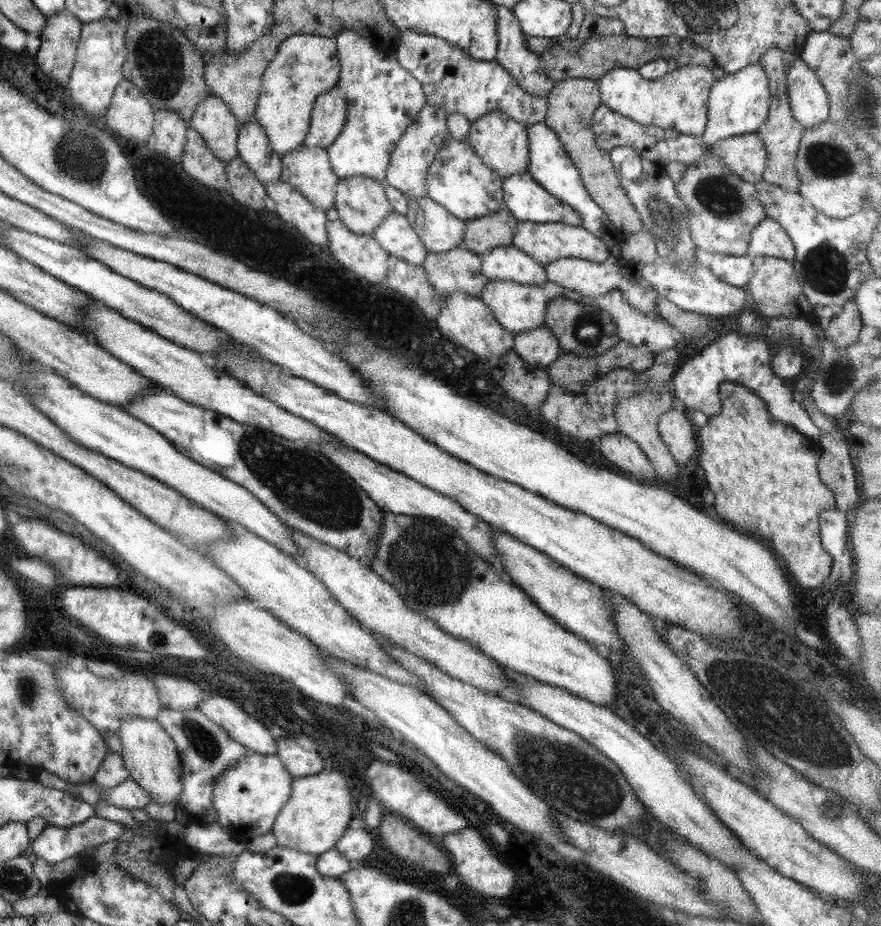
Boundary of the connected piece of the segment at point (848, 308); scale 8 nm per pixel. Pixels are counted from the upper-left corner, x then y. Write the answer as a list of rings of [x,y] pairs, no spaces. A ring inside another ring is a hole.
[[[848,301],[841,311],[832,317],[829,326],[825,328],[826,338],[834,342],[839,349],[846,348],[860,340],[862,324],[863,320],[856,302]]]

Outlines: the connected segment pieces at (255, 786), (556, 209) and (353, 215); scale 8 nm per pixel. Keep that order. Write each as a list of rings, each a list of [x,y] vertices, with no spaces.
[[[250,752],[215,780],[215,823],[233,839],[241,841],[271,832],[278,813],[292,794],[293,780],[293,776],[284,768],[277,755]]]
[[[528,171],[503,179],[503,201],[518,222],[581,226],[578,213],[542,188]]]
[[[367,176],[341,179],[335,194],[335,208],[350,232],[366,237],[372,236],[392,211],[383,182]]]

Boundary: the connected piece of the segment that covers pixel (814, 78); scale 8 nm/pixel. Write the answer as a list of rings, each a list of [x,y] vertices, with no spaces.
[[[799,55],[787,72],[787,91],[792,114],[804,128],[829,118],[828,93],[819,76]]]

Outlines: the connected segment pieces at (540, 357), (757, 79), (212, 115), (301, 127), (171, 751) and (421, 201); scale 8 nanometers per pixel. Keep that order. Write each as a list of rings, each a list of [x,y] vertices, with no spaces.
[[[545,325],[515,334],[513,350],[532,369],[546,369],[562,353],[559,340]]]
[[[759,63],[715,79],[708,93],[707,123],[700,136],[703,144],[711,147],[731,136],[756,133],[768,118],[770,99],[769,80]]]
[[[211,95],[201,101],[191,120],[191,128],[202,135],[210,152],[224,163],[239,156],[239,127],[228,105]]]
[[[296,35],[279,44],[277,53],[262,75],[262,88],[254,116],[264,129],[272,150],[282,155],[303,144],[309,133],[316,97],[337,86],[340,71],[336,38]]]
[[[124,717],[120,721],[123,764],[129,770],[130,778],[150,794],[152,802],[158,805],[177,804],[182,793],[182,770],[180,754],[176,744],[160,723],[143,717]]]
[[[428,196],[408,197],[406,217],[428,254],[444,253],[462,247],[465,221],[452,216]]]

